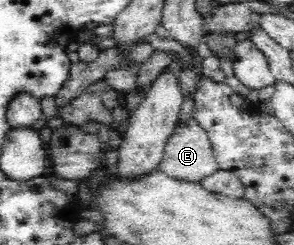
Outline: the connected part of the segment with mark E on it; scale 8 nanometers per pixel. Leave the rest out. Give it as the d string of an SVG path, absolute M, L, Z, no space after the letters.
M196 118L177 125L164 148L160 170L168 177L193 183L219 170L208 134Z

